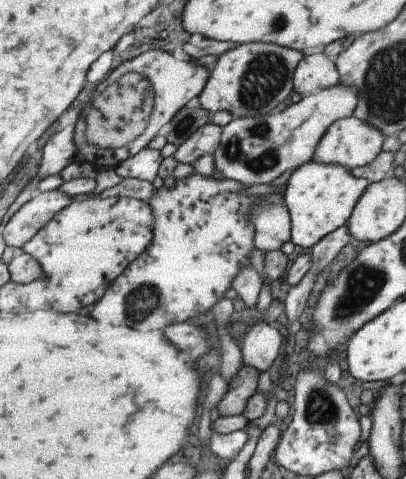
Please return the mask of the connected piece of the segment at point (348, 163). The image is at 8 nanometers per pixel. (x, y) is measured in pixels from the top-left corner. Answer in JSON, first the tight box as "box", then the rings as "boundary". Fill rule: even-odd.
{"box":[313,116,385,171],"boundary":[[[351,116],[330,125],[326,134],[318,143],[313,162],[326,165],[342,165],[342,167],[351,171],[372,163],[382,152],[384,141],[385,137],[378,129],[368,125],[366,121],[360,121],[360,119]]]}

